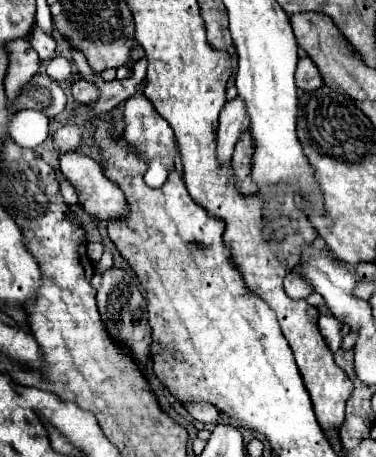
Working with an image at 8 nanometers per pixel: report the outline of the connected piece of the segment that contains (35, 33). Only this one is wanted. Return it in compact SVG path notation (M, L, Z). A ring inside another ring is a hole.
M34 26L34 30L32 30L30 44L32 44L32 48L38 52L38 56L42 60L46 60L48 56L56 54L56 42L54 42L54 38L48 36L48 34L44 34L38 26Z

